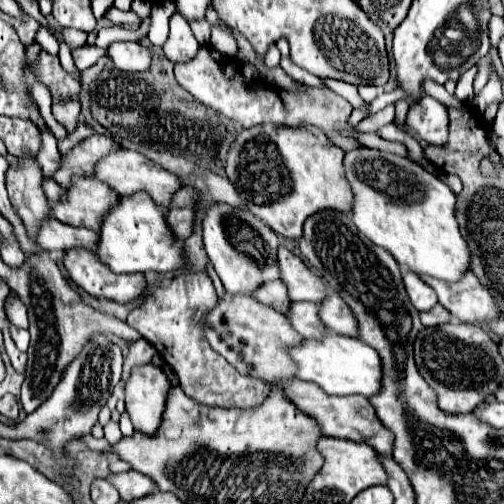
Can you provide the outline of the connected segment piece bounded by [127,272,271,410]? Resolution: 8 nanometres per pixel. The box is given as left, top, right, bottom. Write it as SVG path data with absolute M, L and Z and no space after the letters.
M187 272L175 276L171 284L159 286L139 308L131 310L127 324L139 330L141 336L155 346L161 360L177 374L179 386L187 396L203 402L205 406L247 410L257 408L269 396L271 386L263 380L239 374L221 354L209 346L203 334L205 316L217 306L217 302L219 298L211 278L203 272Z

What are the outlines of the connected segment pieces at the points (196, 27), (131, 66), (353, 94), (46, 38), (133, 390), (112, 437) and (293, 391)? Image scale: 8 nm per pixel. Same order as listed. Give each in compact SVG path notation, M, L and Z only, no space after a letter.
M199 20L199 22L191 22L191 30L197 38L199 44L209 44L209 36L211 36L211 24L207 20Z
M139 42L111 44L109 58L123 72L143 72L151 66L151 50Z
M325 78L323 84L325 84L327 88L331 88L335 94L343 96L353 108L361 108L361 106L363 106L363 100L361 100L361 96L359 96L359 92L357 92L357 86L347 84L347 82L339 82L339 80L331 80L331 78Z
M39 28L37 42L39 42L41 48L43 48L45 52L49 52L51 56L57 56L57 54L59 54L59 42L57 42L57 38L55 38L47 28Z
M153 364L135 366L131 370L129 380L125 382L125 406L135 430L155 434L169 386L167 374Z
M112 419L104 426L103 430L104 438L109 441L110 444L115 444L122 438L119 424Z
M291 380L291 384L279 384L279 388L287 394L287 398L291 398L297 404L299 410L311 414L319 422L325 436L365 442L365 444L371 444L379 454L385 454L385 456L393 454L395 436L379 422L375 408L365 396L331 396L331 394L325 394L317 384L303 382L303 380Z

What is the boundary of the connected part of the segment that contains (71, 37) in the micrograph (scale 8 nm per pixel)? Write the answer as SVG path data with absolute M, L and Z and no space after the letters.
M63 28L59 34L61 34L61 40L63 40L71 50L77 50L77 48L85 46L85 42L87 42L87 34L85 34L83 30Z

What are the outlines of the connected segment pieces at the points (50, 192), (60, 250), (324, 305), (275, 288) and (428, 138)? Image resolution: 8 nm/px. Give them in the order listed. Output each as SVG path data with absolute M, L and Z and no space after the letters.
M45 180L45 182L43 182L43 190L45 190L45 196L47 196L49 204L57 202L57 198L61 198L61 196L65 194L63 188L61 188L55 180Z
M55 218L43 222L37 242L41 248L45 248L52 260L59 261L67 250L73 248L87 248L95 250L99 244L99 234L87 228L75 228L69 224L63 224Z
M335 290L329 292L329 296L321 302L319 316L329 330L333 330L341 336L351 336L351 338L359 336L357 318L353 316L351 308L341 300L341 296Z
M281 280L275 282L267 282L263 284L263 288L259 288L259 292L255 292L255 300L263 302L265 306L285 314L291 306L291 298L287 294L287 286Z
M423 96L407 114L407 126L417 132L425 144L443 146L447 142L447 108L431 96Z

